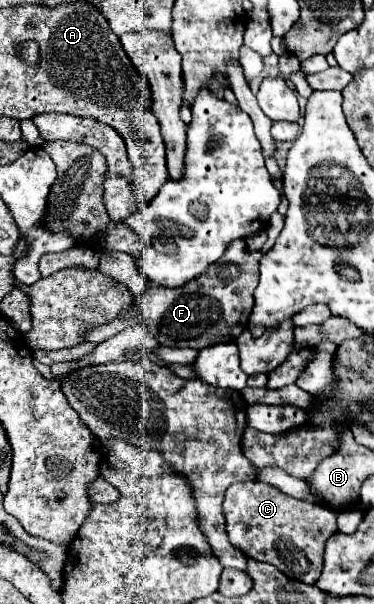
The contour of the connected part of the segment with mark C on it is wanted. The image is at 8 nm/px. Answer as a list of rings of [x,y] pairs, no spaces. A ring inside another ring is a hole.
[[[251,479],[251,481],[235,483],[225,491],[223,513],[227,519],[227,535],[229,535],[229,541],[233,547],[243,551],[247,557],[275,565],[289,579],[299,579],[303,583],[315,585],[315,581],[319,579],[321,569],[323,569],[325,541],[329,539],[331,533],[337,531],[337,523],[335,523],[335,519],[339,515],[337,511],[327,511],[325,507],[317,507],[317,505],[301,505],[299,499],[285,495],[277,487],[273,487],[261,479]]]

